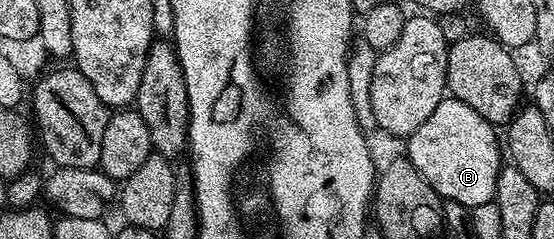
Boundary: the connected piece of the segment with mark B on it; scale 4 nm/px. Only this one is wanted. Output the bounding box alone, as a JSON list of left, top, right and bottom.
[406,97,502,209]

